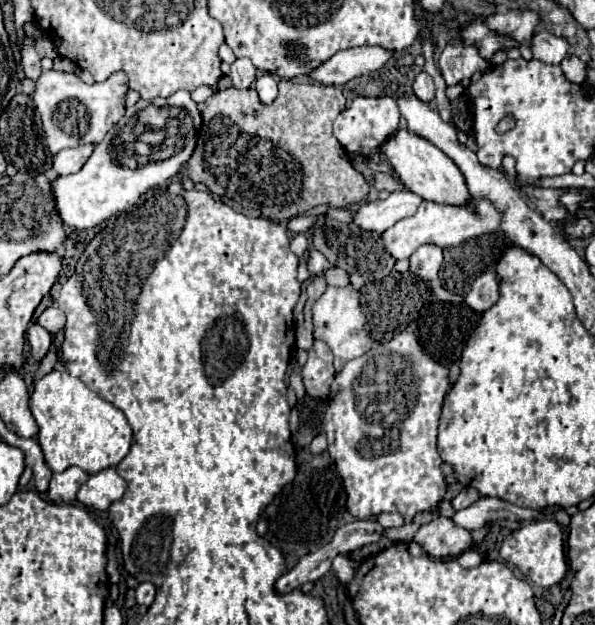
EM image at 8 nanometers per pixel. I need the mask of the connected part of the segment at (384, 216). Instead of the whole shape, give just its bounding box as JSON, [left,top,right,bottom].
[352,191,422,233]

